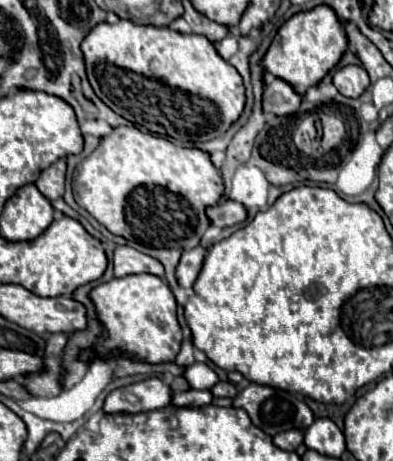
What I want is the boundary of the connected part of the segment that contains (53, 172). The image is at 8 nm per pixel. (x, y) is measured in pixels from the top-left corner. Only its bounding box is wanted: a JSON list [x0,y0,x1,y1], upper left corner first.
[35,160,65,200]

